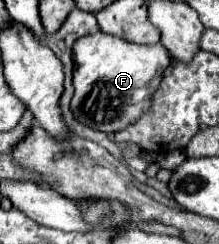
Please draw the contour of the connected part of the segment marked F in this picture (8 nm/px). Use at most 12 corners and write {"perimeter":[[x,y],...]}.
{"perimeter":[[161,43],[73,47],[73,117],[103,133],[149,109]]}

